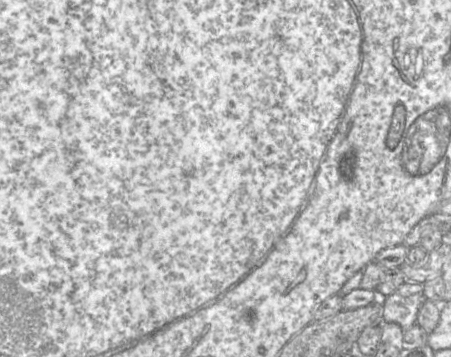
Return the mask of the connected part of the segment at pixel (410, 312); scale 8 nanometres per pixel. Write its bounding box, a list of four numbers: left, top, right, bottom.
[380,282,427,330]

